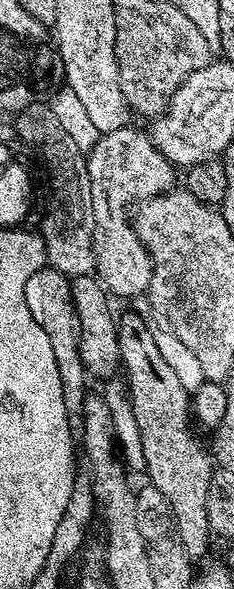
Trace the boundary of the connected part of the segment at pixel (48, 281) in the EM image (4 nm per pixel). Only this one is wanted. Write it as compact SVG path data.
M48 267L40 269L27 279L27 285L24 287L24 301L35 323L38 323L51 339L56 366L59 367L60 387L63 389L63 403L67 410L68 427L74 442L82 442L87 434L85 403L89 397L89 392L87 392L89 376L83 367L78 349L81 334L78 312L75 311L72 282L59 271Z

